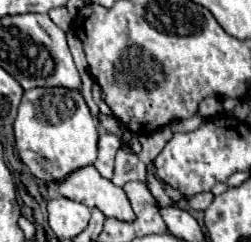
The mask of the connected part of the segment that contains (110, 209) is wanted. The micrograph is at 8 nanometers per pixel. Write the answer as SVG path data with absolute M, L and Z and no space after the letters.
M83 166L81 170L73 170L65 182L51 182L49 188L57 190L57 194L81 202L89 208L99 208L105 216L119 220L133 220L135 214L131 204L123 192L111 180L101 178L95 166Z

